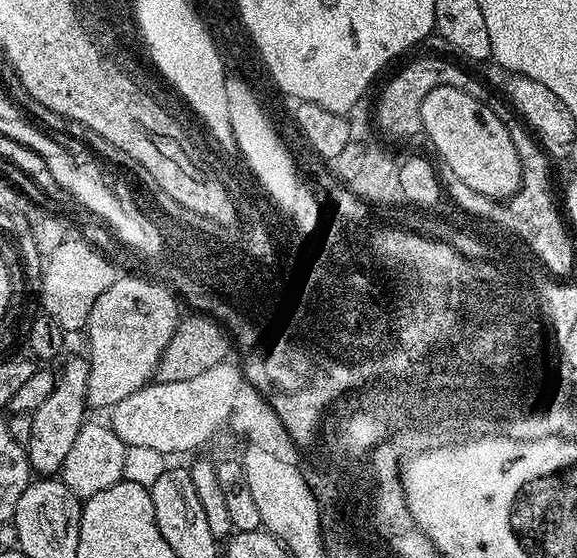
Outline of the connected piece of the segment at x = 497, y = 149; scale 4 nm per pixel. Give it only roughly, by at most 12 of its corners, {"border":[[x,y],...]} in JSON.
{"border":[[454,87],[422,103],[450,173],[474,196],[520,189],[503,121]]}

